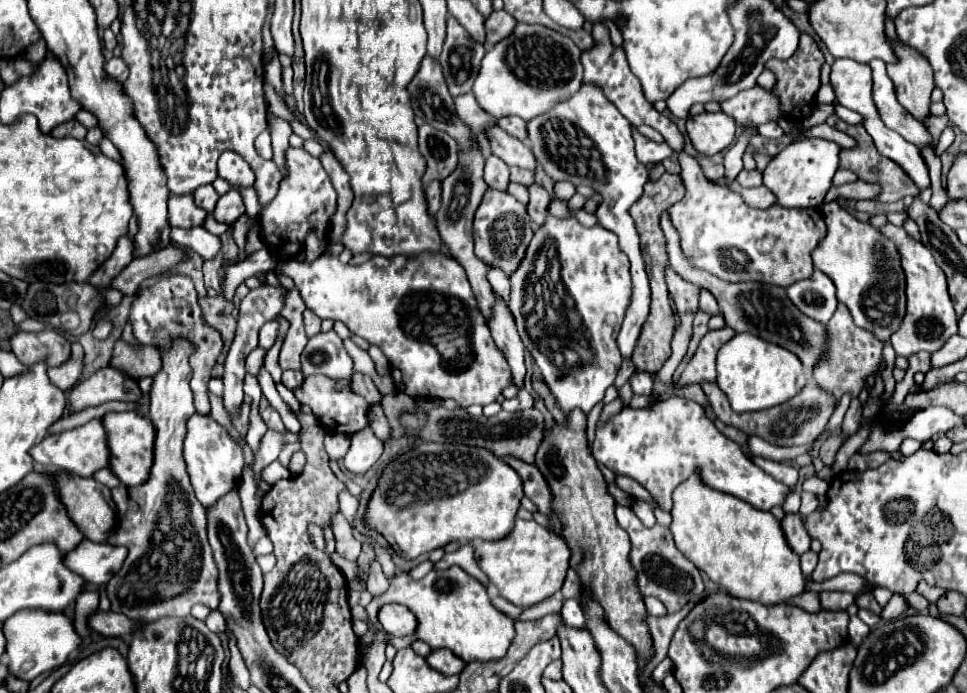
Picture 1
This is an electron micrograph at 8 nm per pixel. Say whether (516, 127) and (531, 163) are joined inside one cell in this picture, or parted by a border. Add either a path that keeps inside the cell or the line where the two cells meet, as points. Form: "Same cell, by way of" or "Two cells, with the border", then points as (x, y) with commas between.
Two cells, with the border (496, 123), (504, 130), (504, 133), (510, 134), (513, 138), (517, 138), (517, 140), (521, 140), (526, 145), (530, 145)

